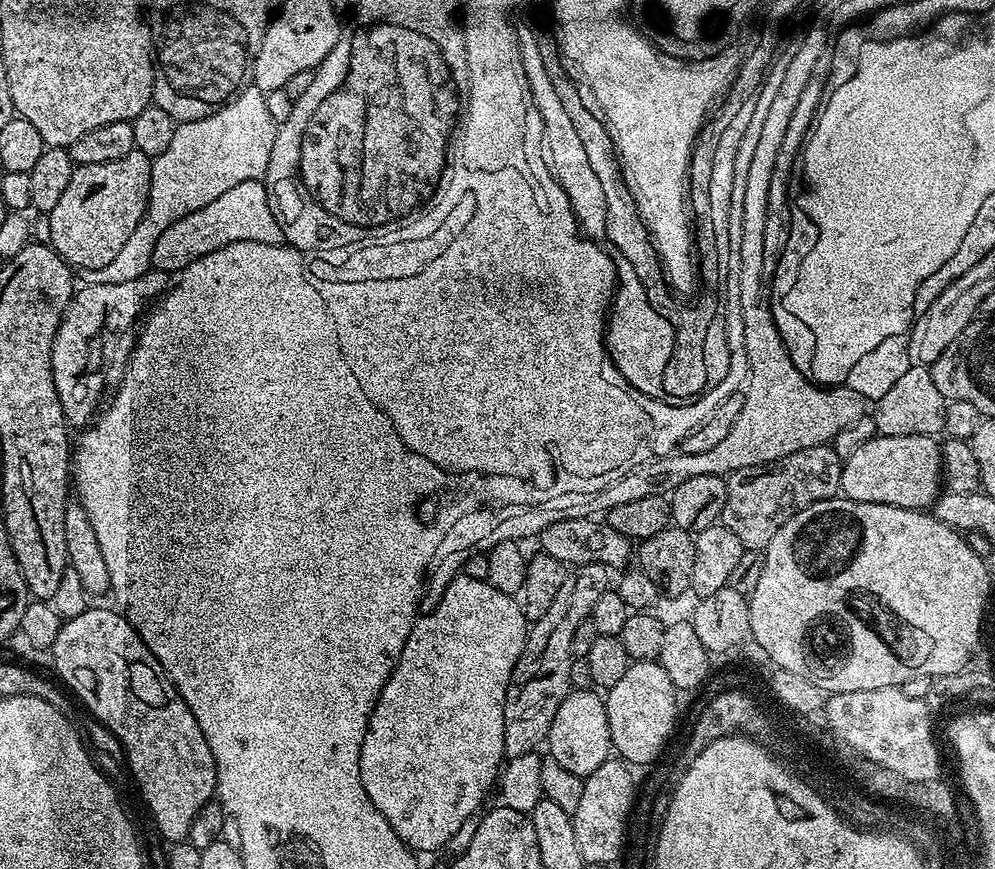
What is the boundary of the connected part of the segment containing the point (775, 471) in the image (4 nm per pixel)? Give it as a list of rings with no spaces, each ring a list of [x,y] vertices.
[[[831,443],[810,446],[806,450],[794,450],[794,454],[786,454],[786,458],[778,458],[774,462],[766,462],[762,466],[750,466],[737,472],[728,473],[726,479],[726,506],[722,510],[720,520],[738,537],[738,542],[749,552],[758,552],[770,546],[774,534],[794,518],[806,506],[814,506],[814,502],[835,500],[841,495],[840,483],[844,461]]]

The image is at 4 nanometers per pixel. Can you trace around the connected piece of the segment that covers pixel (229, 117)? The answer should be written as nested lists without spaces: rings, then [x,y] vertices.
[[[254,86],[237,92],[228,103],[206,118],[177,123],[170,146],[166,146],[166,150],[162,150],[162,154],[152,161],[150,196],[156,196],[156,237],[161,237],[166,226],[178,222],[178,218],[194,210],[202,210],[206,202],[214,202],[214,198],[226,194],[226,190],[238,186],[238,182],[263,178],[270,166],[270,150],[274,150],[277,127],[270,118],[270,110],[266,110],[265,93],[259,92]]]

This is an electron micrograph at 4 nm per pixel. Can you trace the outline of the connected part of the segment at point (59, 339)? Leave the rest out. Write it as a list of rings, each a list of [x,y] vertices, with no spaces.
[[[149,270],[130,282],[88,282],[81,292],[79,289],[73,295],[52,347],[54,390],[58,390],[58,402],[62,402],[64,416],[73,429],[79,430],[84,425],[112,368],[122,362],[131,344],[132,320],[146,312],[152,299],[155,301],[169,291],[168,280],[169,273]]]

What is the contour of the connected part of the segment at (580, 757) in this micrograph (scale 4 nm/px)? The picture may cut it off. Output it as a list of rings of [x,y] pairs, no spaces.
[[[572,690],[558,706],[554,720],[550,722],[546,739],[547,755],[558,760],[559,765],[571,774],[586,777],[594,774],[602,762],[610,759],[613,751],[610,738],[610,722],[606,718],[606,706],[601,693],[596,690]]]

